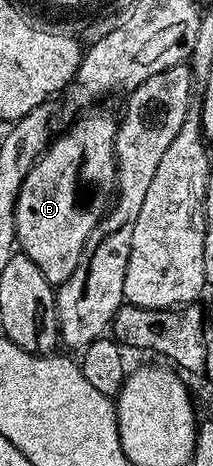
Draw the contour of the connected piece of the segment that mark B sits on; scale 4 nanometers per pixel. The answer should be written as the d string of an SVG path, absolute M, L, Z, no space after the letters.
M92 109L68 132L57 134L26 173L16 202L19 250L42 269L46 281L59 285L74 273L90 233L100 224L110 203L116 177L117 116Z

